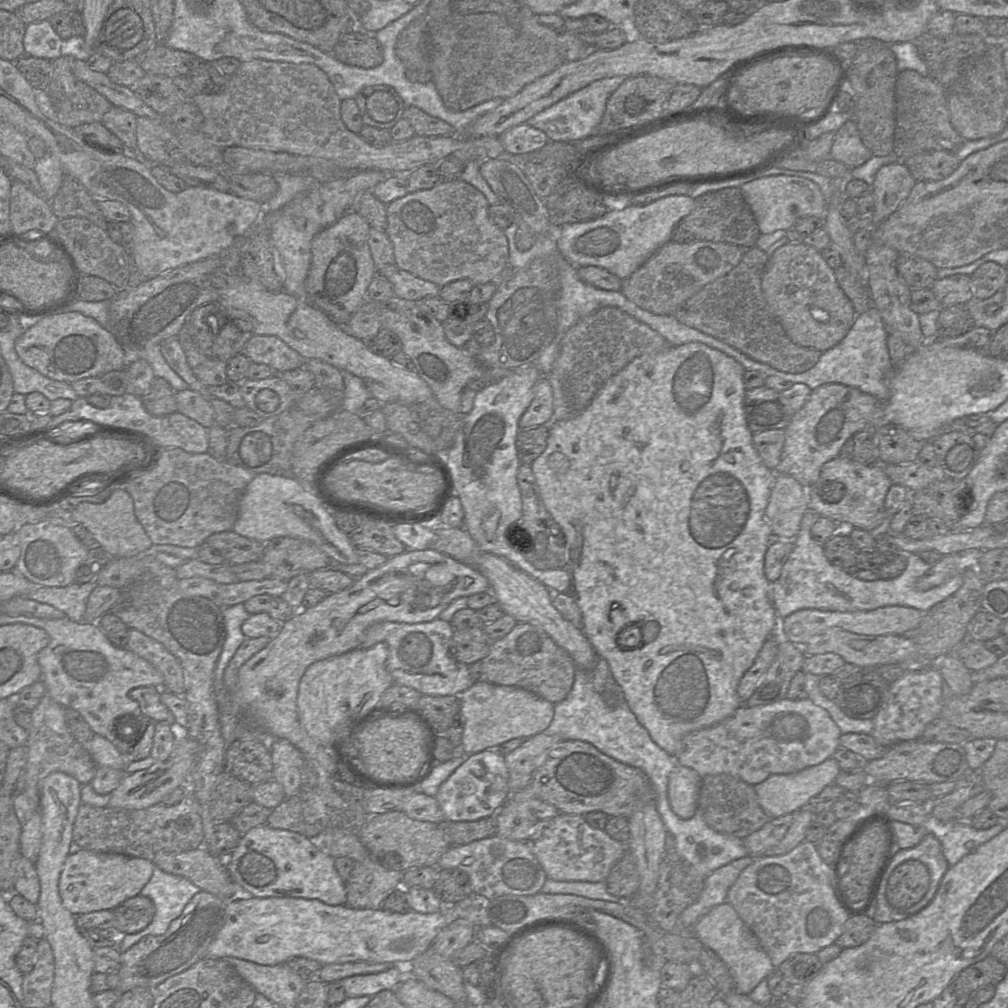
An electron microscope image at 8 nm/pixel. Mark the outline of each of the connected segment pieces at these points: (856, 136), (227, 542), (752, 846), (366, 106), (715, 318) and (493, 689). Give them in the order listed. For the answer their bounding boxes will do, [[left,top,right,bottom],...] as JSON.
[[830,121,873,168],[205,530,265,565],[743,813,796,856],[356,85,406,130],[673,246,822,373],[459,680,554,755]]

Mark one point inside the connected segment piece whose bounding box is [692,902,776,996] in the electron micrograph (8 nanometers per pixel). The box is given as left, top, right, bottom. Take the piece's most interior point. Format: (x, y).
(722, 930)

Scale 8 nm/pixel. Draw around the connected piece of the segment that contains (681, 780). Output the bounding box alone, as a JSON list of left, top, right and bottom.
[668,764,702,819]

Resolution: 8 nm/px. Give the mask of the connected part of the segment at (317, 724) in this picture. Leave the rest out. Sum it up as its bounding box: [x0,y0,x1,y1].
[297,642,394,755]

